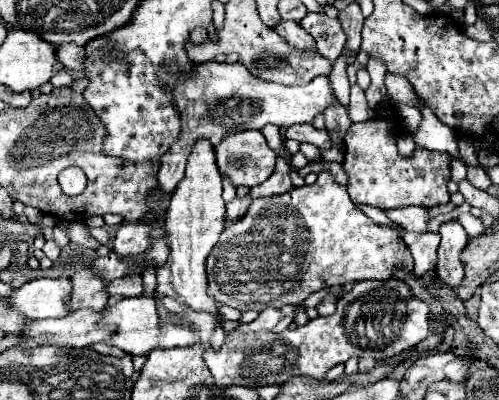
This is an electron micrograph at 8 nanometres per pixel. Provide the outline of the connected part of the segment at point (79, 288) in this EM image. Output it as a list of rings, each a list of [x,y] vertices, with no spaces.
[[[82,268],[72,276],[72,296],[70,296],[70,310],[78,308],[92,308],[92,310],[104,310],[110,294],[106,292],[106,280],[100,278],[90,268]]]

